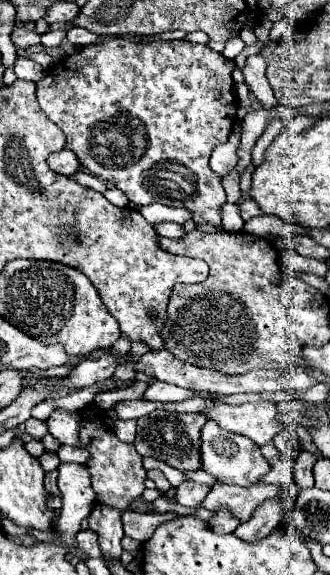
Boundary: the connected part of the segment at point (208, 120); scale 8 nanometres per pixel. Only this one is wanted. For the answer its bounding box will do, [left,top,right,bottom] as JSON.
[36,37,236,225]

